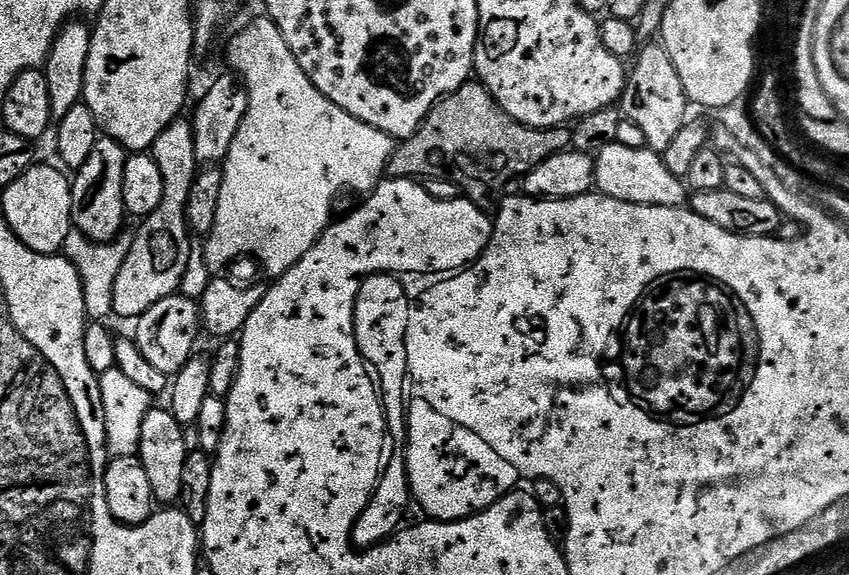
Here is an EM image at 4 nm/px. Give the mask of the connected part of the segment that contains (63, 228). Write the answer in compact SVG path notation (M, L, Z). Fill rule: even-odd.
M33 163L31 168L8 188L3 189L2 214L10 230L30 250L43 256L57 255L63 249L66 238L74 231L72 222L72 180L64 177L59 167ZM57 168L57 169L56 169ZM60 172L61 173L60 173Z

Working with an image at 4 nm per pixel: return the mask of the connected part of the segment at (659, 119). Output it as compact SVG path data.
M663 43L643 45L641 52L644 53L641 54L636 69L627 73L624 94L620 98L618 108L619 111L624 111L623 119L634 122L634 126L641 128L647 147L662 154L666 146L674 142L678 130L682 130L682 126L689 119L690 101L686 86L682 86L682 78L678 78L678 70Z

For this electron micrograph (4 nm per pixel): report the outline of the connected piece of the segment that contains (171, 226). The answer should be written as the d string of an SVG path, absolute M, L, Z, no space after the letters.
M177 118L173 124L166 126L166 130L162 130L152 144L150 155L162 170L162 182L166 182L166 190L162 190L162 206L141 223L144 225L137 230L136 237L131 237L126 262L122 262L122 270L118 270L112 291L113 313L129 322L146 314L150 306L158 306L162 298L177 295L181 291L180 283L188 272L188 263L192 260L193 237L184 215L190 186L194 186L198 171L191 119Z

